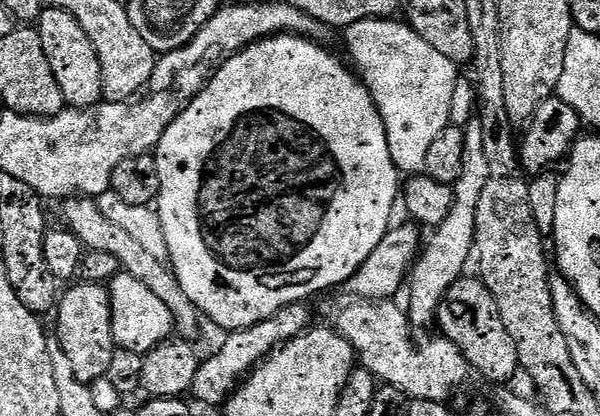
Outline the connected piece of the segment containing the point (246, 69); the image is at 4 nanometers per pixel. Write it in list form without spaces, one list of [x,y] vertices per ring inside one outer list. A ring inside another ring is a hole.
[[[273,35],[270,39],[263,39],[259,43],[254,43],[245,48],[244,51],[232,55],[231,58],[221,64],[219,70],[211,76],[209,82],[203,87],[203,92],[178,115],[173,121],[173,125],[169,125],[169,129],[165,129],[165,137],[161,137],[159,146],[153,152],[157,165],[157,177],[159,178],[157,210],[161,217],[161,229],[165,229],[165,245],[167,246],[169,267],[174,272],[181,289],[185,291],[185,296],[189,297],[189,301],[196,307],[200,316],[211,318],[228,332],[249,329],[253,325],[273,317],[273,313],[277,313],[294,303],[303,303],[307,301],[310,295],[319,295],[322,291],[329,290],[330,287],[342,288],[347,280],[353,277],[355,270],[366,261],[369,253],[373,253],[373,249],[377,249],[377,245],[381,245],[381,241],[387,236],[387,232],[392,226],[391,214],[394,213],[395,207],[397,211],[397,200],[401,195],[401,172],[393,165],[393,157],[389,157],[389,141],[385,133],[385,125],[381,121],[381,113],[377,109],[369,89],[364,85],[358,74],[346,62],[344,63],[333,52],[326,51],[323,45],[320,45],[316,40],[302,35]]]

